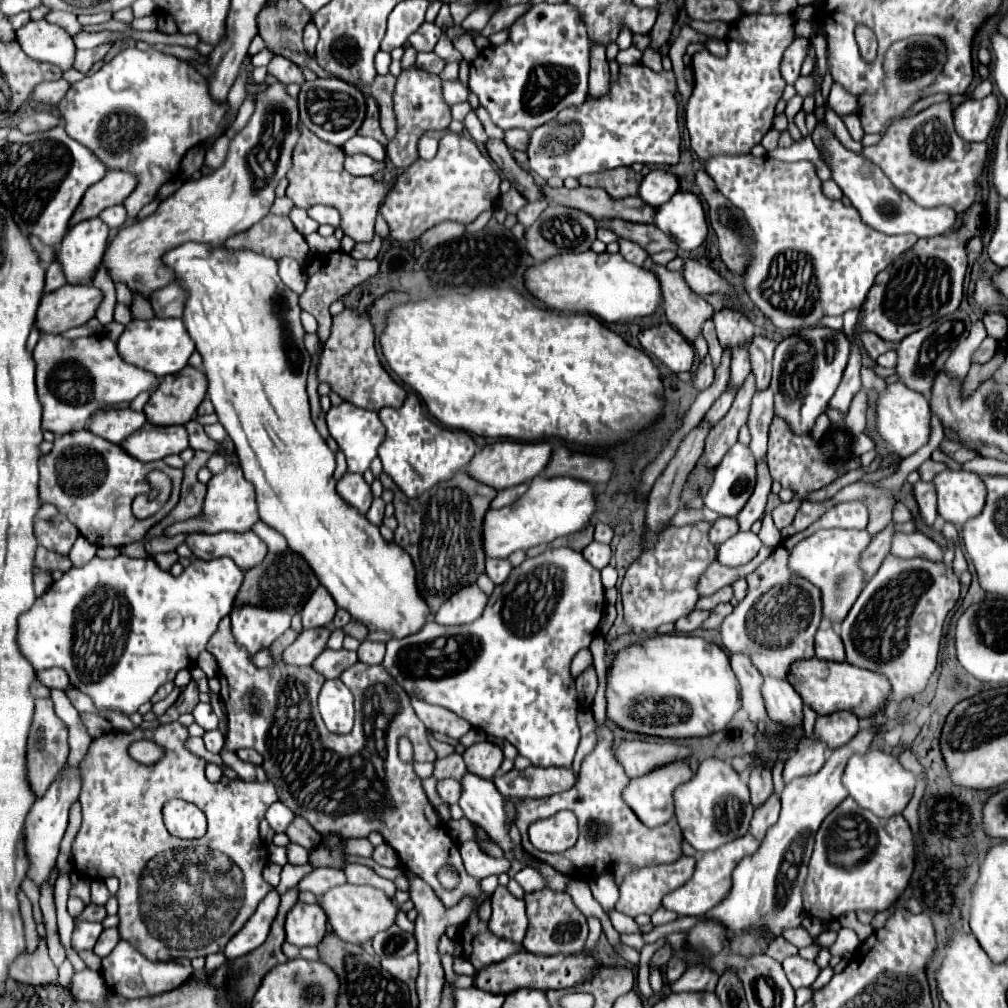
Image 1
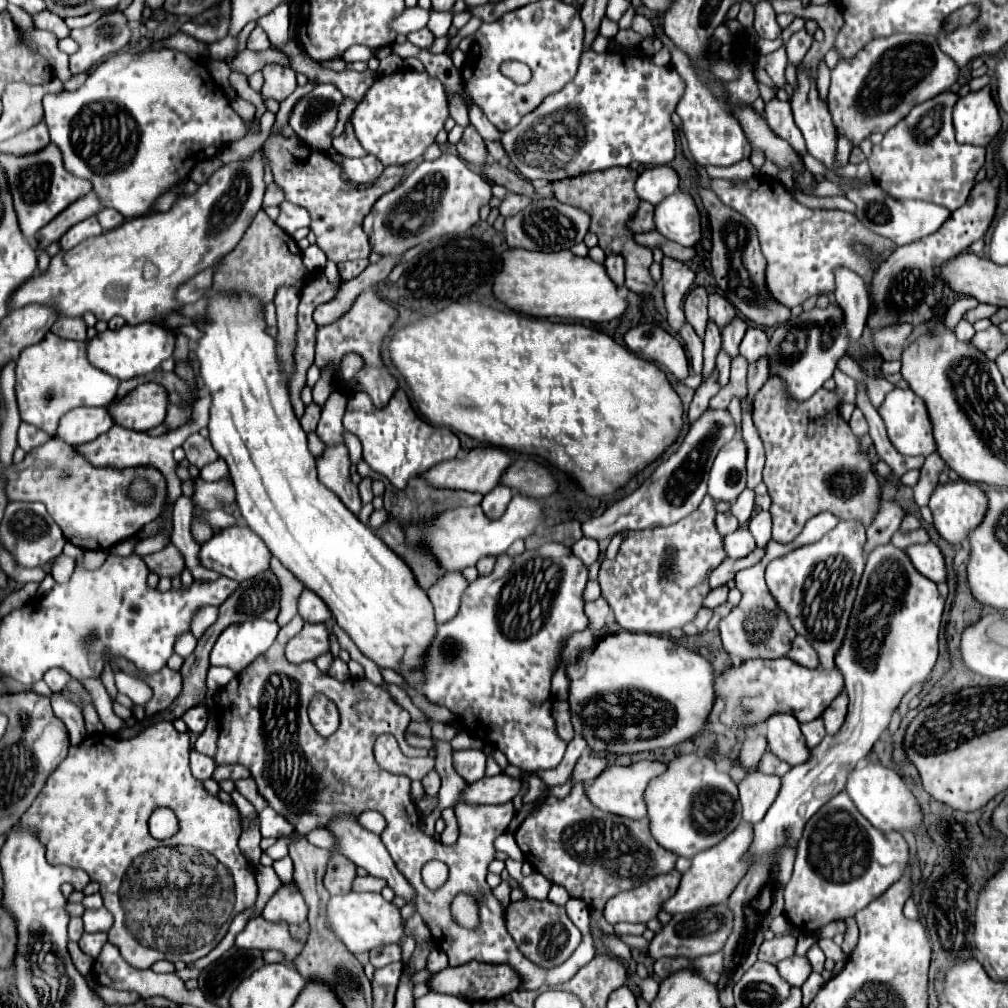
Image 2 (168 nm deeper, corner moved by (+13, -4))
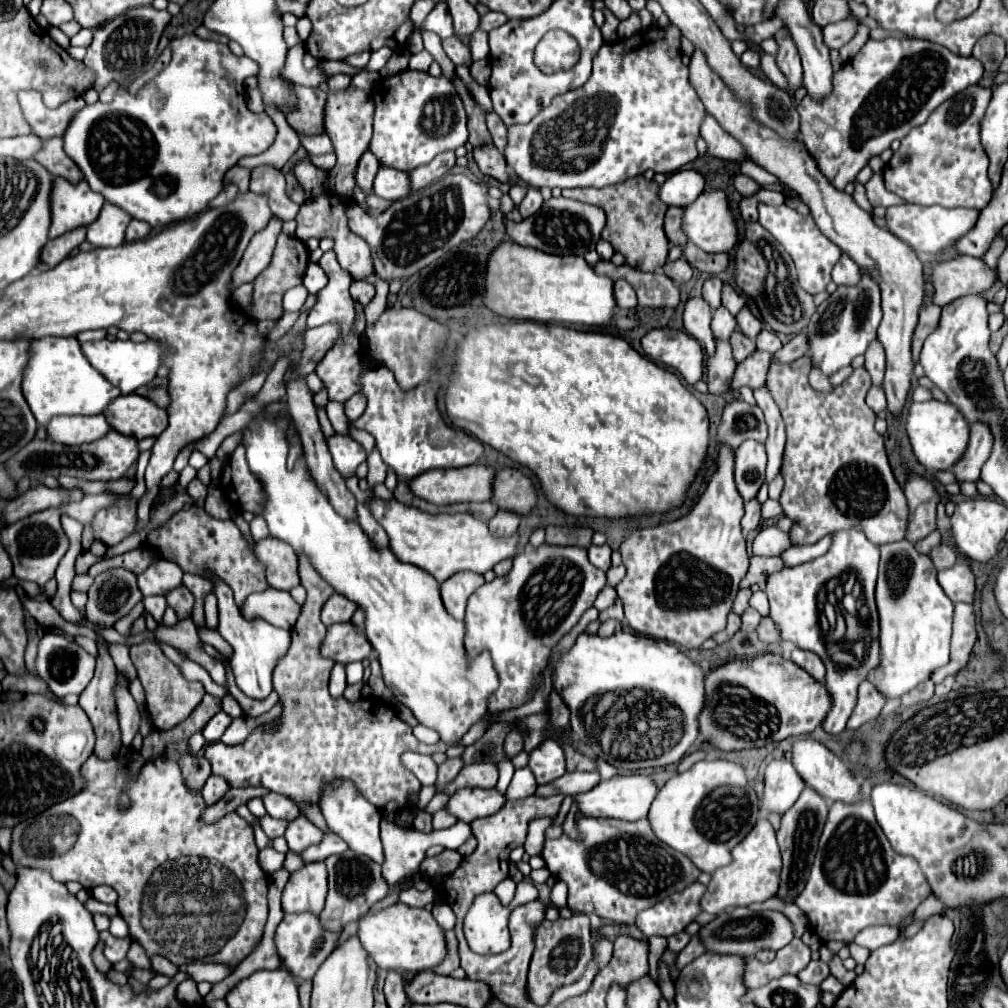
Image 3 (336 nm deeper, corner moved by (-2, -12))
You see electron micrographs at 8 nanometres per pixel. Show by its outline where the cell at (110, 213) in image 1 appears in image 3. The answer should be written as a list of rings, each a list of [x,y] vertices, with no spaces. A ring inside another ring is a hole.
[[[132,220],[132,222],[128,224],[128,228],[126,228],[126,240],[132,242],[132,240],[138,240],[138,238],[144,238],[144,234],[148,236],[148,232],[150,232],[150,226],[148,226],[146,222],[142,222],[142,220]]]

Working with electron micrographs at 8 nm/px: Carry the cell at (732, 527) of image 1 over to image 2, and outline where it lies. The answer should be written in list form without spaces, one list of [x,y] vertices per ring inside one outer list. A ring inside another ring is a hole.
[[[729,512],[729,516],[727,514],[717,514],[715,524],[717,524],[717,530],[719,530],[721,536],[727,536],[727,534],[731,534],[731,532],[735,532],[739,528],[739,522],[731,512]]]

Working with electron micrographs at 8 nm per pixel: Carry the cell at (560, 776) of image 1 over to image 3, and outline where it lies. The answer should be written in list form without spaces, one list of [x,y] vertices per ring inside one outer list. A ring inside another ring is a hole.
[[[462,788],[452,794],[448,802],[448,812],[452,812],[462,822],[472,822],[476,818],[496,814],[506,802],[506,796],[496,788]]]

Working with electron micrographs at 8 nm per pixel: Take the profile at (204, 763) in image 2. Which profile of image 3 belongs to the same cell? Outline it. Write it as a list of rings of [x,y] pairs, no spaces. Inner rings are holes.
[[[210,776],[208,780],[206,780],[206,784],[204,784],[204,788],[202,788],[202,796],[204,796],[204,800],[206,800],[206,804],[208,806],[212,806],[214,802],[218,802],[224,794],[226,794],[226,790],[228,790],[230,786],[228,786],[228,782],[224,782],[224,778],[220,778],[220,776]]]

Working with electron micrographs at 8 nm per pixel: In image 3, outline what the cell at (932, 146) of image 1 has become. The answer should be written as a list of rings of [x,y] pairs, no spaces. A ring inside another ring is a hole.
[[[968,86],[940,104],[930,118],[908,134],[884,166],[886,188],[910,204],[964,206],[982,210],[992,198],[988,156],[980,146],[980,120],[990,102],[990,88]]]

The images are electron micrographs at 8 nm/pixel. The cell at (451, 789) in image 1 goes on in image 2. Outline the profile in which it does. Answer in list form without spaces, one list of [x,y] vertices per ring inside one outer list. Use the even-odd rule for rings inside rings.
[[[431,770],[425,774],[425,778],[421,780],[423,782],[423,788],[427,794],[437,794],[439,792],[439,786],[441,786],[441,778],[437,774],[437,770]]]

